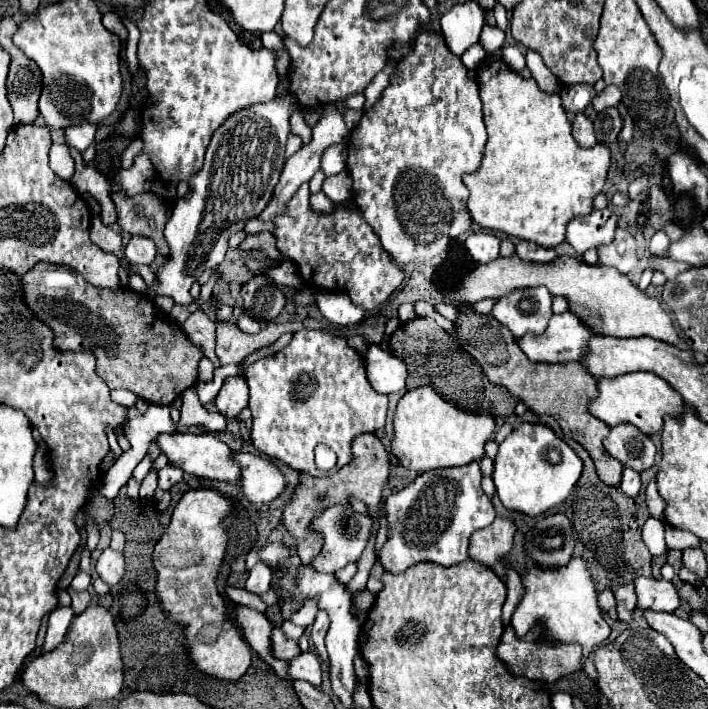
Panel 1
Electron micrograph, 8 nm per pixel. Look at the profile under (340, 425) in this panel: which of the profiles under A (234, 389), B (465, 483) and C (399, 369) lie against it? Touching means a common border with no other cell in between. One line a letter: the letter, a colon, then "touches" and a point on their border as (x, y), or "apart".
A: touches (248, 388)
B: apart
C: touches (368, 379)

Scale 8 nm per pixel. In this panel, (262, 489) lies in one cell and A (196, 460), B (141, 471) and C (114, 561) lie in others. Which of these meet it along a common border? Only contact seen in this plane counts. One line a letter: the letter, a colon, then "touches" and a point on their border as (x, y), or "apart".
A: touches (238, 466)
B: apart
C: apart

